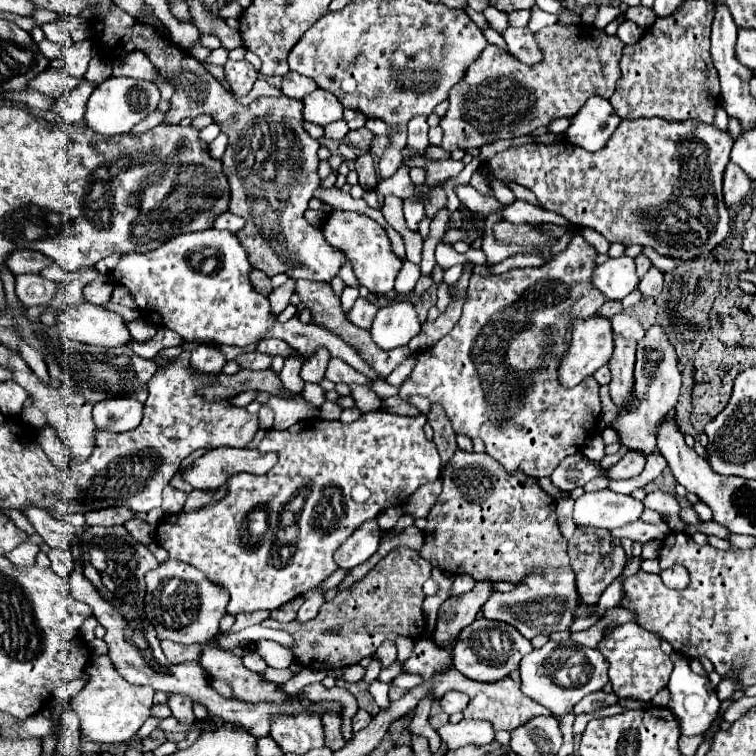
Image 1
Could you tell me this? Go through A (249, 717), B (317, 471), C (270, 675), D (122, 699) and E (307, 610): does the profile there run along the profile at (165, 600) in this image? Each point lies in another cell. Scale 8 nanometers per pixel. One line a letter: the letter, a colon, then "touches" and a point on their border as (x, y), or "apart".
A: touches (145, 606)
B: touches (206, 578)
C: apart
D: apart
E: apart

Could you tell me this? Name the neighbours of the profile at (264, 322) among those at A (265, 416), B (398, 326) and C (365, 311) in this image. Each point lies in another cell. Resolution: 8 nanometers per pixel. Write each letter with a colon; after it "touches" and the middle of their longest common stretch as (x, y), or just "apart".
A: apart
B: apart
C: apart

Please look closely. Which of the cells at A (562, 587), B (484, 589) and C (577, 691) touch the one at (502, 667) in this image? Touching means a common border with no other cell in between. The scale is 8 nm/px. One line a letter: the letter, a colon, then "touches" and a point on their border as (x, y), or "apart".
A: touches (508, 624)
B: touches (462, 630)
C: touches (524, 656)

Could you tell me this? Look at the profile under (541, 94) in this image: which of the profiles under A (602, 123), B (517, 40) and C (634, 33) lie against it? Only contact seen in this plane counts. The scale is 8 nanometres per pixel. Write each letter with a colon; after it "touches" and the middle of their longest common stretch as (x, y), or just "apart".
A: touches (586, 101)
B: touches (523, 62)
C: touches (620, 39)

